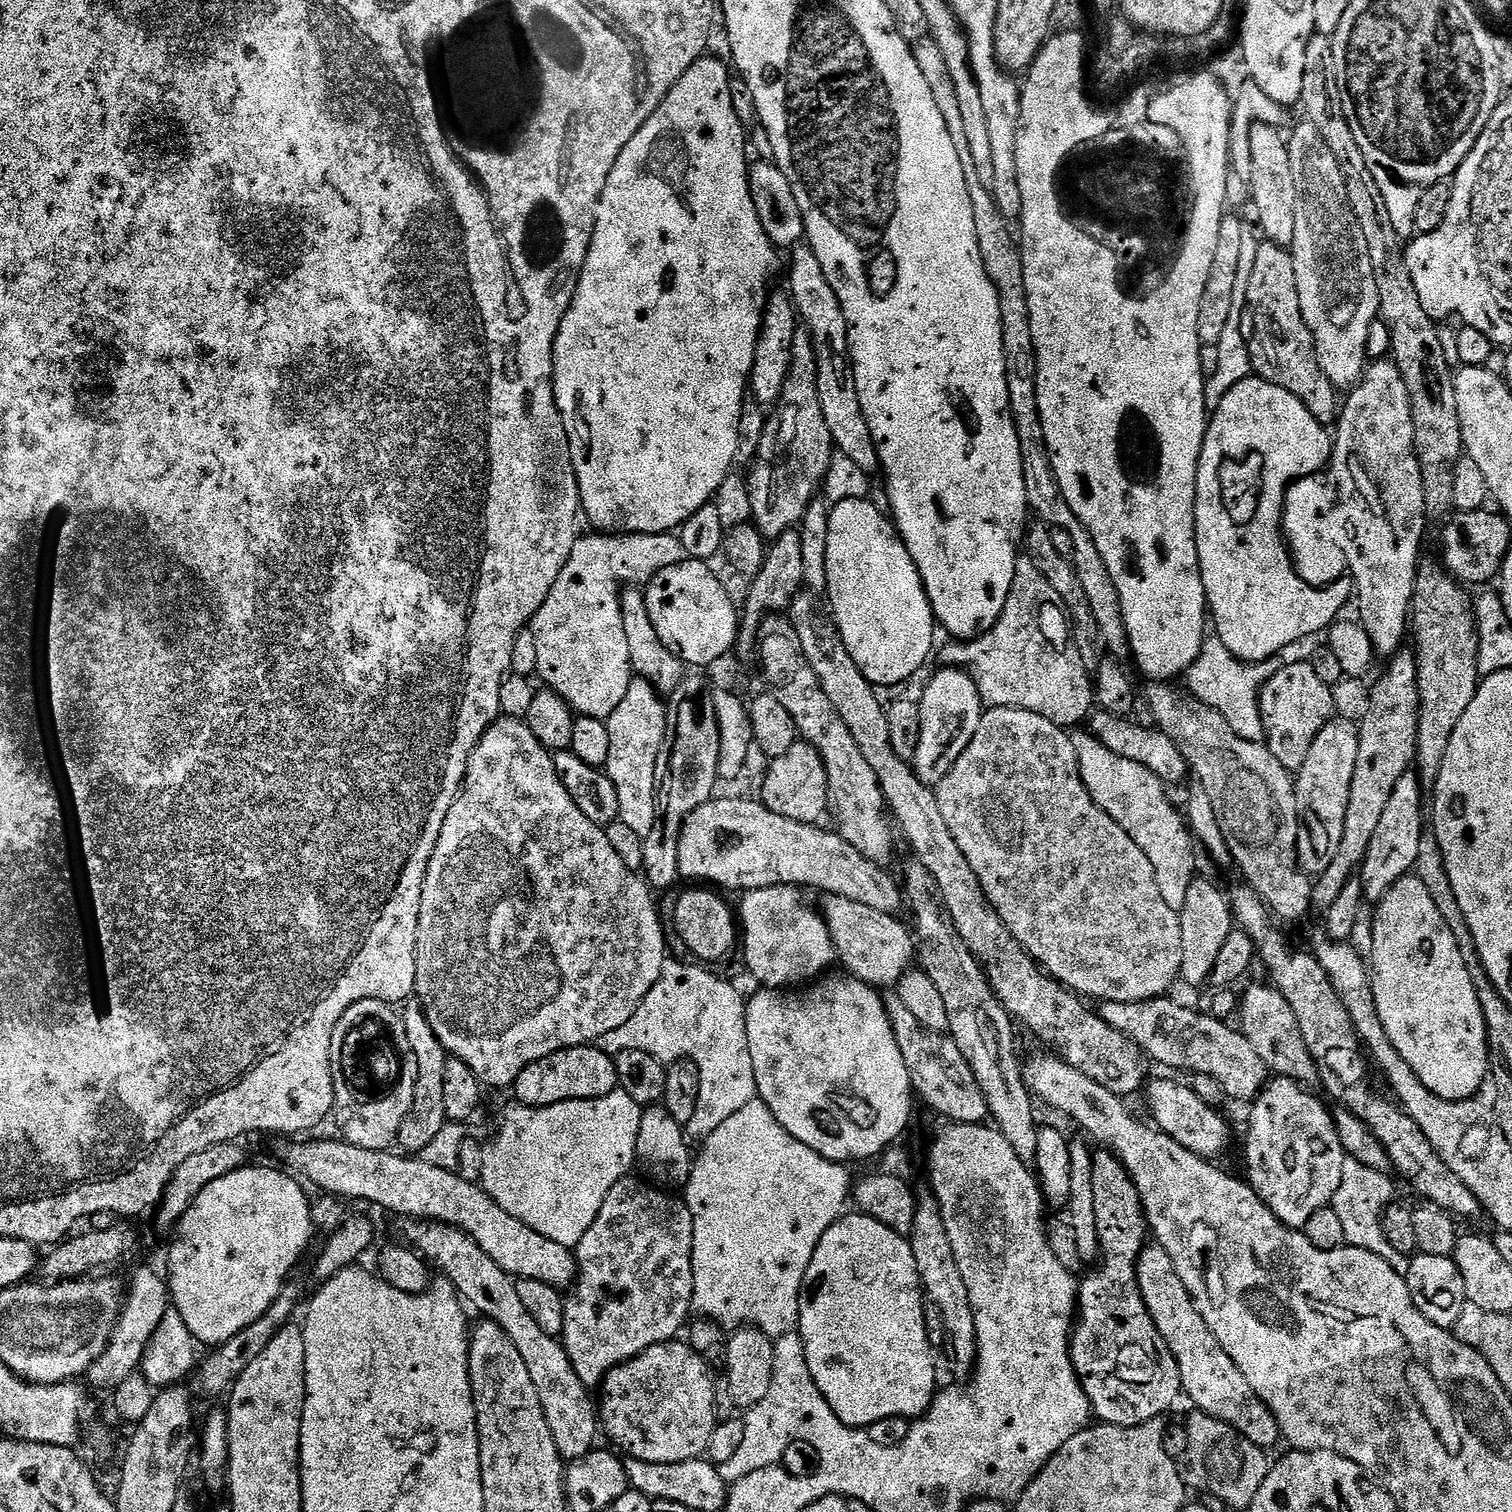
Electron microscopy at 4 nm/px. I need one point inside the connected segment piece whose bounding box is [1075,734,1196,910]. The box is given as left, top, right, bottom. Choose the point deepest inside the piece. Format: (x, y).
(1133, 797)

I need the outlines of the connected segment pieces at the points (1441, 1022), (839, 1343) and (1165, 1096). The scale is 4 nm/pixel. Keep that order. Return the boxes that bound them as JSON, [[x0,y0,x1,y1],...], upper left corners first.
[[1366,874,1490,1100],[798,1214,938,1430],[1146,1079,1232,1161]]

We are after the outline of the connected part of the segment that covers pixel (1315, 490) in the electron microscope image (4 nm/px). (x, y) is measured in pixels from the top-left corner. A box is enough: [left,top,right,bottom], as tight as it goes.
[1282,472,1348,587]

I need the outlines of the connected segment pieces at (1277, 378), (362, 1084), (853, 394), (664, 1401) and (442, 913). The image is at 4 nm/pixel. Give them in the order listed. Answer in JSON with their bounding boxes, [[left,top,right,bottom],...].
[[1244,242,1338,418],[338,1004,418,1152],[788,244,879,476],[598,1339,718,1464],[415,719,666,1088]]

